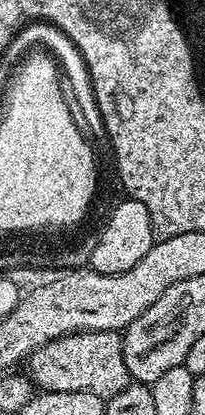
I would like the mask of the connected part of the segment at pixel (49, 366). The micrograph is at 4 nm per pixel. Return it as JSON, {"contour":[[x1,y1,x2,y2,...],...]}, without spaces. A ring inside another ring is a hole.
{"contour":[[83,331,68,333,49,343,43,343,27,358,27,376,42,393,83,391,103,398,119,395,131,384,127,362,123,359,121,333,111,331]]}

